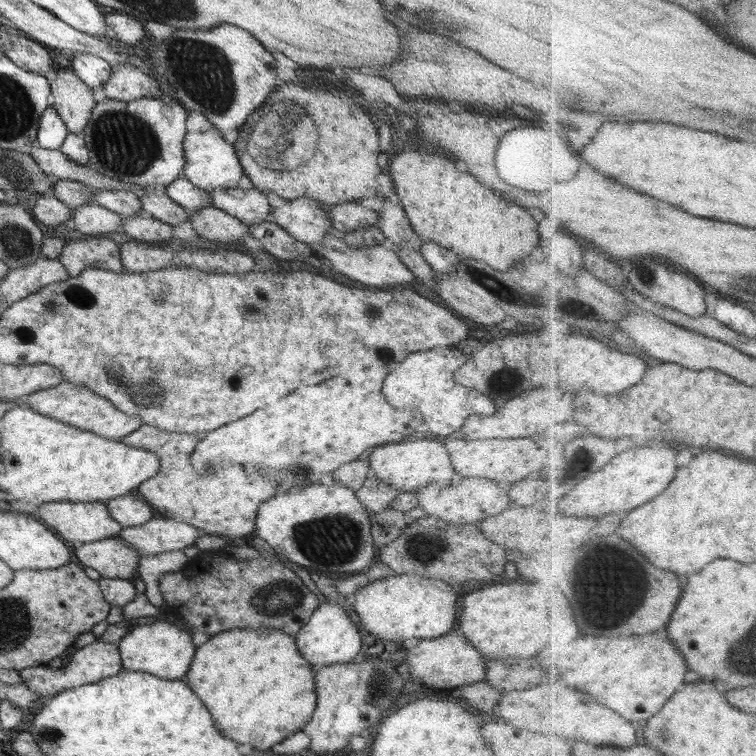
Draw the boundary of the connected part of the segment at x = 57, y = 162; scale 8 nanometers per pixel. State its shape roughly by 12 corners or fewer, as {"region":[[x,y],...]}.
{"region":[[31,148],[29,156],[49,176],[92,190],[144,188],[74,163],[60,150]]}

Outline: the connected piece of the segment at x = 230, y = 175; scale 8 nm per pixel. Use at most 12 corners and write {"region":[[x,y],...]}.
{"region":[[215,127],[187,132],[186,180],[209,193],[245,175]]}

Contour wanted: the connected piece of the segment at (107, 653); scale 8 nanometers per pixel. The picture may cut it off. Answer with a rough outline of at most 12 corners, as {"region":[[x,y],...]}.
{"region":[[105,640],[74,652],[67,665],[23,668],[38,697],[96,683],[122,670]]}

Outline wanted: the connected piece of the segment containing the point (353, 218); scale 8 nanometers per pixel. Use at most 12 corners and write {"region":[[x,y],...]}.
{"region":[[358,201],[322,204],[342,235],[378,223]]}

